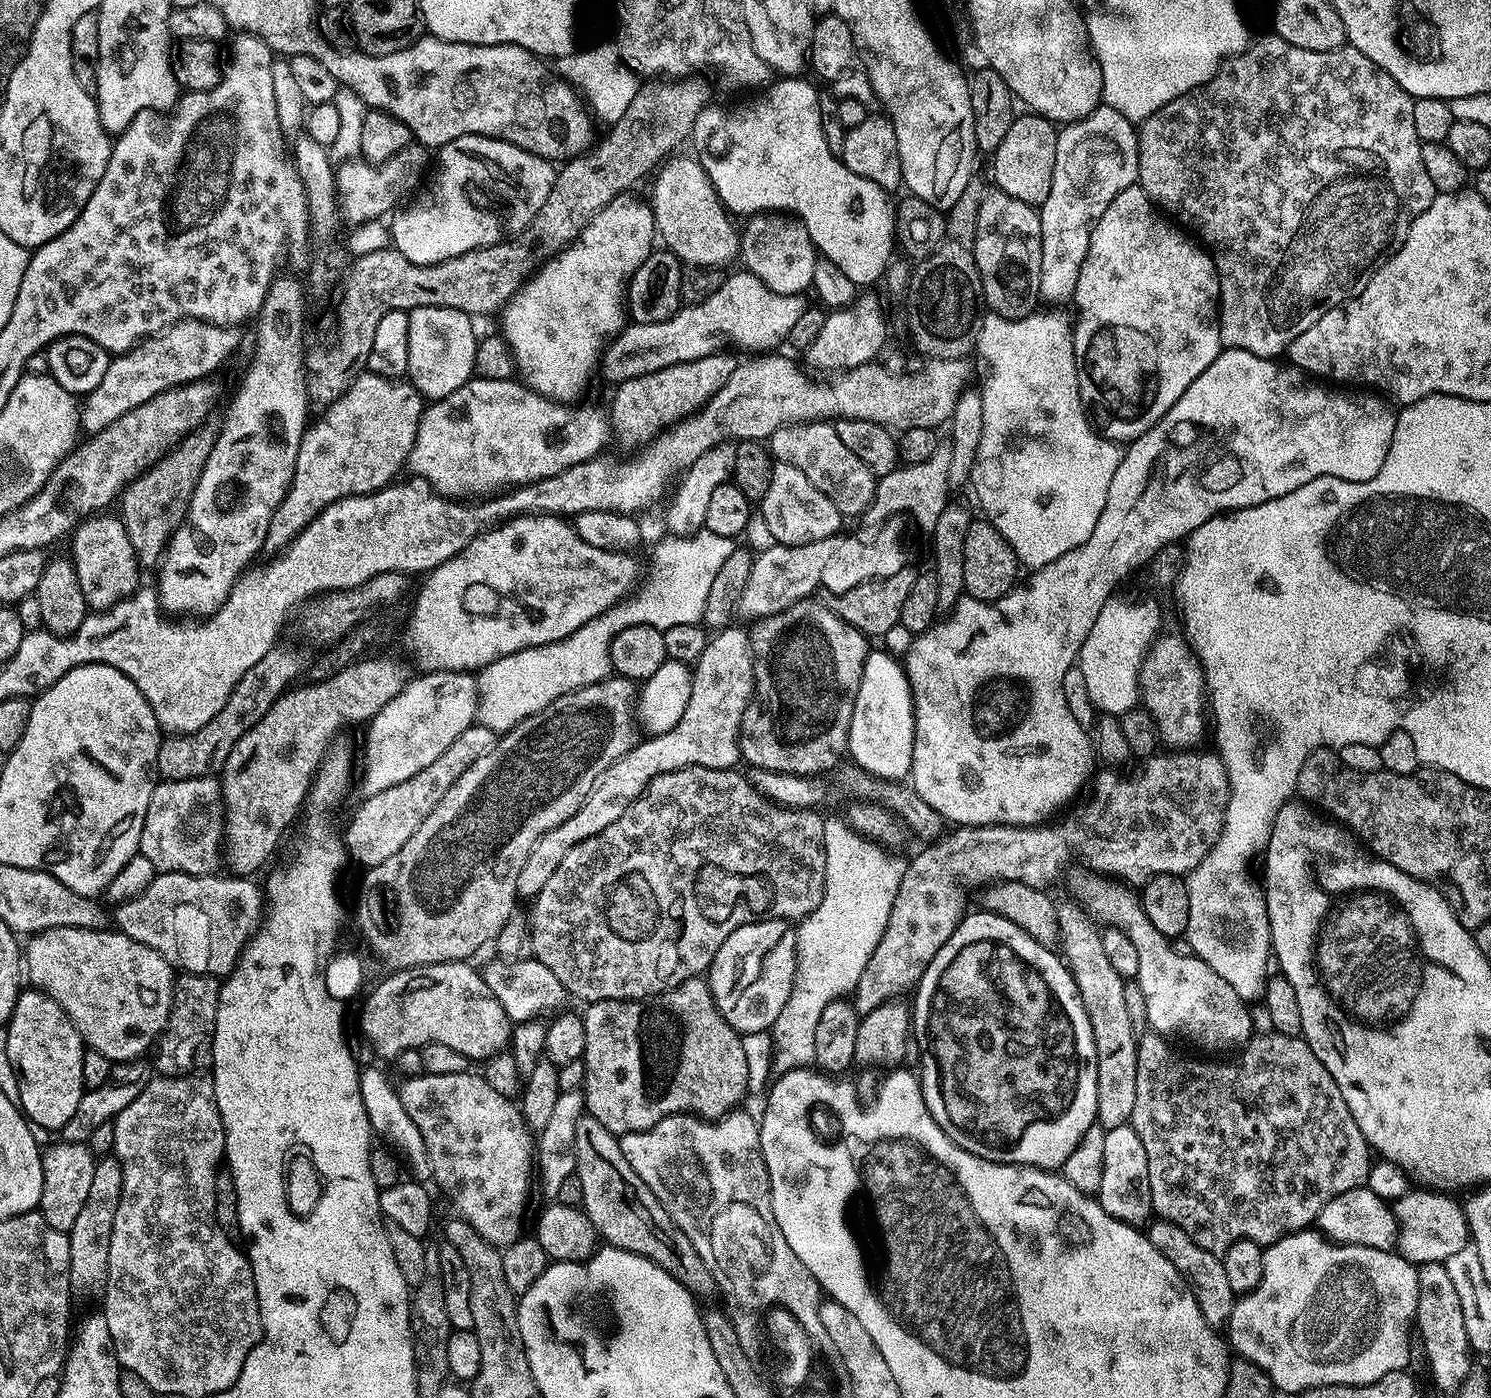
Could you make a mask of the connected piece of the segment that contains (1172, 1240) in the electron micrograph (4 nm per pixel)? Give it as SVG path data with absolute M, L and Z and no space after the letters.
M1153 1219L1147 1225L1146 1235L1150 1246L1154 1246L1154 1250L1158 1250L1158 1254L1162 1254L1170 1262L1170 1266L1178 1270L1178 1274L1182 1274L1182 1278L1188 1283L1188 1289L1198 1302L1198 1310L1202 1310L1202 1318L1206 1318L1212 1328L1223 1329L1238 1299L1238 1293L1230 1290L1223 1259L1217 1253L1202 1250L1202 1246L1198 1246L1198 1242L1194 1242L1194 1238L1190 1238L1190 1234L1182 1230L1182 1226L1174 1226L1174 1222L1169 1220Z

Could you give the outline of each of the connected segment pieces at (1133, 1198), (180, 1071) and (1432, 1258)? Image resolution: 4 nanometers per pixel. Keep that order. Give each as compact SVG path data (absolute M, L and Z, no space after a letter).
M1131 1123L1118 1126L1104 1133L1106 1143L1102 1153L1102 1186L1098 1199L1102 1210L1110 1214L1110 1218L1118 1218L1118 1222L1126 1222L1133 1226L1144 1226L1153 1219L1152 1199L1150 1198L1150 1166L1146 1166L1146 1149L1142 1147L1142 1138L1132 1129Z
M185 972L172 985L172 1013L154 1045L156 1072L161 1076L187 1076L209 1067L212 1039L218 1018L221 981L212 975Z
M1409 1190L1403 1192L1397 1200L1391 1201L1390 1207L1392 1214L1396 1219L1396 1244L1395 1251L1414 1265L1438 1264L1455 1254L1470 1242L1470 1233L1468 1230L1468 1219L1464 1216L1464 1209L1461 1201L1445 1194L1440 1190L1420 1190L1424 1192L1415 1192Z

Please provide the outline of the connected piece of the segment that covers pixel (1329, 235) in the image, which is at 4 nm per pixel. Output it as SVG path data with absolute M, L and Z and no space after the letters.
M1275 34L1267 35L1260 36L1257 40L1255 37L1244 52L1239 52L1237 56L1229 56L1216 73L1202 86L1198 86L1194 90L1166 102L1166 106L1162 106L1157 112L1150 114L1150 118L1143 120L1138 128L1138 186L1161 213L1167 214L1169 217L1176 216L1172 217L1175 223L1199 237L1206 245L1207 251L1211 252L1212 261L1216 264L1216 273L1220 279L1218 319L1220 322L1221 345L1225 349L1246 350L1255 356L1280 358L1287 353L1289 346L1294 342L1294 338L1298 338L1298 334L1310 330L1310 326L1314 326L1314 322L1318 322L1318 318L1322 318L1322 314L1326 314L1332 308L1337 308L1340 304L1343 304L1361 287L1362 281L1373 269L1383 264L1393 252L1400 249L1410 226L1414 222L1414 218L1418 218L1418 214L1422 214L1422 210L1426 210L1426 206L1430 206L1430 202L1438 193L1434 182L1430 182L1430 177L1426 175L1426 166L1422 166L1422 150L1420 149L1422 142L1418 138L1418 130L1414 130L1414 97L1406 90L1402 90L1402 86L1398 86L1398 82L1394 82L1394 78L1390 78L1390 74L1386 74L1386 70L1377 68L1374 62L1370 62L1370 58L1366 58L1366 54L1362 54L1357 48L1351 46L1335 48L1329 52L1302 50L1302 46L1290 46L1290 42L1286 42L1286 38Z

